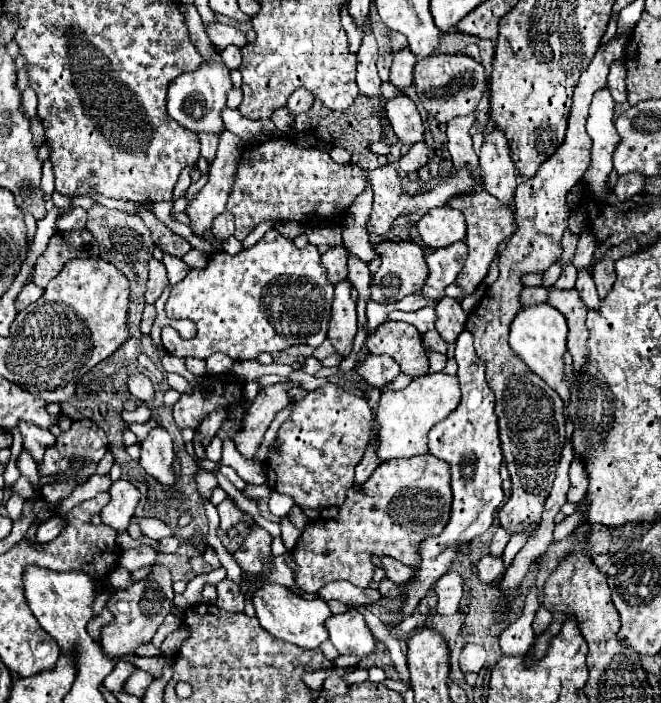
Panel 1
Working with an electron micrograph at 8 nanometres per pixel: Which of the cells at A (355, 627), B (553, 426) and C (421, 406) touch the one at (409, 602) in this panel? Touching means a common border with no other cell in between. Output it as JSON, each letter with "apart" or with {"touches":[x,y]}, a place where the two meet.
{"A":"apart","B":{"touches":[490,388]},"C":{"touches":[448,415]}}

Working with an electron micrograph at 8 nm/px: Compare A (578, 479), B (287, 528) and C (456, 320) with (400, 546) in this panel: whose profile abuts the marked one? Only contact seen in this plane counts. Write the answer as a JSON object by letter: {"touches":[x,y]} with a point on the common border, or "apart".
{"A":"apart","B":{"touches":[297,540]},"C":"apart"}

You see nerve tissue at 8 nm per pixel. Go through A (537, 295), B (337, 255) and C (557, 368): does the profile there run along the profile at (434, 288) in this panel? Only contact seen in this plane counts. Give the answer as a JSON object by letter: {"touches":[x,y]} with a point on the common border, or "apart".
{"A":"apart","B":"apart","C":"apart"}

